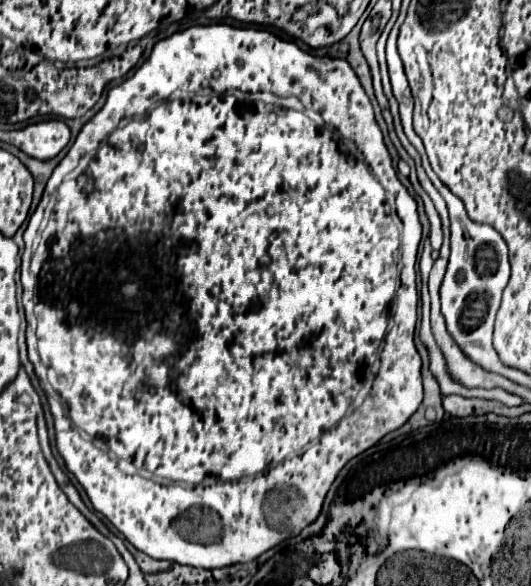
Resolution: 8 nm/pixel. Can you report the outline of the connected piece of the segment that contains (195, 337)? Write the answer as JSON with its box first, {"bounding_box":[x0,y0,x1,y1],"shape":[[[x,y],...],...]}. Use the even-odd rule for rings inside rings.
{"bounding_box":[20,22,422,569],"shape":[[[223,22],[210,25],[194,25],[194,27],[188,27],[188,29],[180,31],[180,33],[174,33],[168,39],[158,41],[154,45],[150,57],[142,63],[142,67],[138,67],[138,71],[130,79],[126,79],[118,87],[110,89],[104,107],[82,127],[82,131],[78,133],[78,137],[74,141],[74,145],[70,147],[70,153],[66,153],[66,156],[58,163],[49,178],[42,199],[31,215],[29,224],[23,234],[25,246],[21,257],[20,280],[23,287],[22,304],[27,321],[26,335],[28,335],[28,339],[26,339],[26,345],[28,358],[34,367],[34,371],[36,371],[36,375],[38,375],[38,379],[40,379],[42,389],[46,391],[46,397],[48,397],[48,405],[50,405],[50,411],[52,411],[52,417],[54,417],[54,429],[56,429],[56,449],[62,455],[68,471],[74,473],[74,477],[84,487],[84,491],[90,497],[94,509],[100,511],[138,551],[150,555],[152,559],[166,559],[166,561],[174,561],[174,563],[180,563],[180,565],[202,567],[202,569],[218,569],[218,567],[226,567],[226,565],[234,565],[234,563],[248,563],[248,561],[254,561],[256,557],[260,557],[262,553],[266,553],[268,549],[276,547],[286,537],[290,537],[290,533],[288,531],[272,529],[269,522],[280,522],[282,519],[290,519],[290,511],[296,509],[296,507],[310,509],[308,512],[308,522],[312,523],[315,521],[320,514],[320,509],[322,509],[322,501],[324,501],[332,481],[336,479],[338,471],[352,457],[356,457],[362,451],[366,451],[368,447],[376,445],[390,431],[402,427],[408,421],[408,417],[422,403],[422,359],[420,359],[420,355],[416,351],[416,345],[414,345],[414,327],[416,327],[417,323],[417,307],[419,303],[416,283],[417,275],[416,271],[414,271],[414,265],[417,262],[420,239],[422,239],[422,223],[418,219],[418,205],[416,205],[414,197],[406,191],[406,187],[396,177],[396,171],[392,167],[392,157],[390,157],[388,147],[384,143],[384,135],[382,135],[382,131],[380,131],[380,127],[378,127],[378,123],[374,119],[372,103],[370,103],[366,91],[362,89],[362,85],[358,81],[358,75],[348,65],[348,61],[344,61],[344,59],[330,59],[330,57],[314,57],[310,53],[300,51],[298,45],[294,45],[290,41],[284,41],[284,39],[276,37],[274,33],[266,31],[266,29],[230,27],[230,25]],[[228,89],[260,91],[260,101],[280,109],[278,111],[276,109],[264,109],[266,105],[258,107],[258,105],[254,105],[250,101],[238,101],[234,95],[212,95],[210,97],[210,91],[212,93],[224,93]],[[94,151],[96,151],[96,155],[88,163],[86,171],[76,173],[76,177],[72,177],[72,171],[78,167],[78,161],[86,153],[94,153]],[[49,189],[54,189],[58,195],[56,195],[56,203],[54,203],[52,215],[48,219],[48,225],[40,233],[42,239],[38,243],[38,249],[34,251],[33,238],[39,233],[44,211],[49,203]],[[390,307],[392,307],[391,312],[394,319],[394,327],[390,329],[392,331],[392,341],[386,341],[386,337],[388,337],[386,327],[388,327],[388,319],[390,319]],[[382,339],[384,339],[384,349],[380,353],[380,371],[378,371],[378,375],[374,377],[370,373],[360,372],[358,365],[366,367],[372,361],[370,355],[378,353]],[[208,475],[216,475],[216,479],[224,479],[224,483],[228,483],[228,485],[200,485],[200,483],[204,483],[204,479],[208,479]]]}

